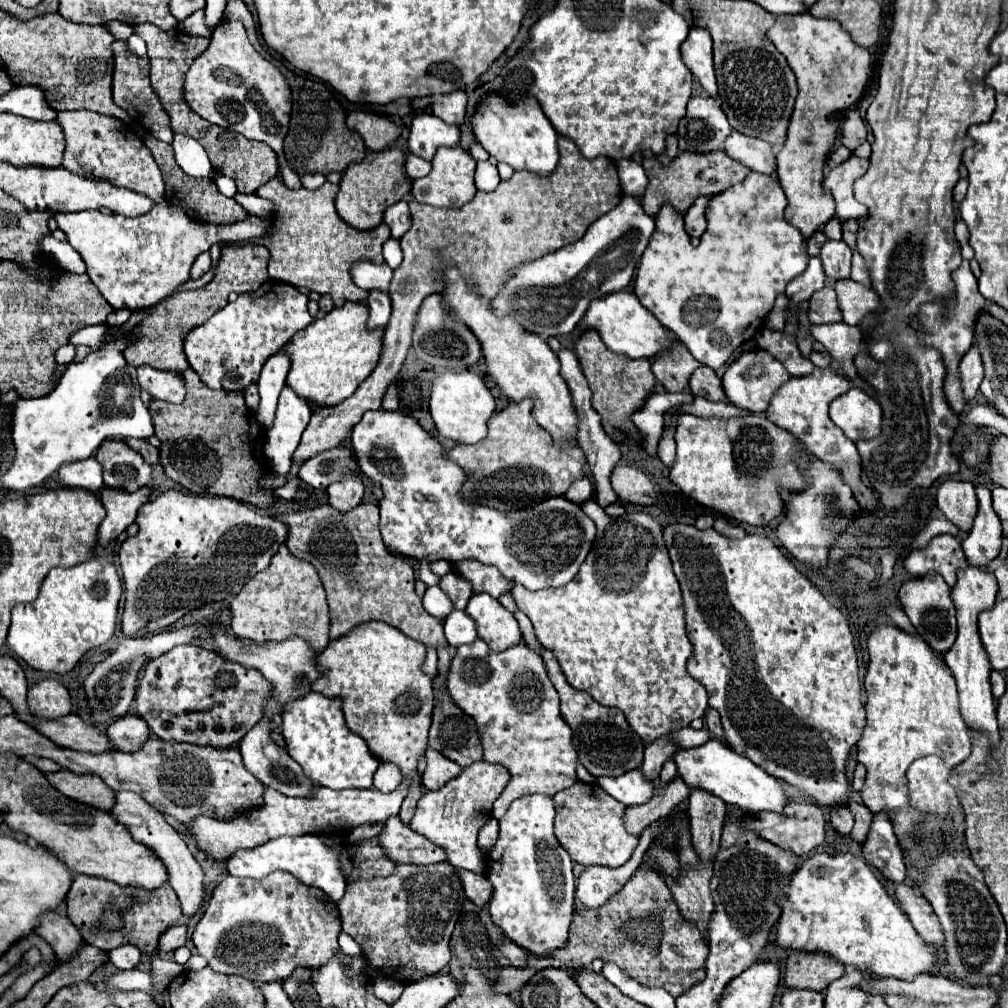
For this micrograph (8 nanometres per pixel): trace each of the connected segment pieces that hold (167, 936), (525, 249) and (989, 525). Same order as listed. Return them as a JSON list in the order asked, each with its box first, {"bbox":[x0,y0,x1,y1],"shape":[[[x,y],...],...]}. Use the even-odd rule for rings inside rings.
[{"bbox":[160,923,186,953],"shape":[[[184,923],[172,925],[172,929],[162,933],[162,937],[160,937],[160,951],[170,953],[170,951],[182,947],[184,943],[186,943],[186,925]]]},{"bbox":[292,137,622,463],"shape":[[[568,137],[558,139],[560,161],[556,171],[550,177],[538,177],[534,173],[516,171],[510,181],[502,181],[496,191],[482,193],[460,209],[446,207],[430,207],[418,201],[410,201],[412,227],[400,239],[404,261],[394,271],[394,279],[390,283],[392,297],[392,317],[384,331],[382,355],[374,371],[362,381],[352,397],[334,405],[320,407],[312,413],[312,419],[302,433],[300,445],[294,451],[292,463],[304,463],[310,457],[316,457],[322,451],[336,447],[340,441],[350,437],[352,427],[362,419],[362,415],[370,409],[380,409],[382,397],[390,381],[398,375],[402,361],[412,345],[412,331],[416,323],[416,313],[426,299],[426,295],[442,289],[436,279],[436,253],[438,259],[446,259],[456,263],[464,277],[472,285],[480,289],[480,293],[488,299],[494,299],[504,287],[504,281],[510,277],[512,269],[522,263],[536,261],[546,253],[554,253],[556,249],[576,243],[586,229],[622,199],[616,165],[608,157],[586,159],[576,149],[576,145]]]},{"bbox":[962,485,1002,565],"shape":[[[976,485],[978,495],[978,515],[968,537],[962,541],[962,549],[968,561],[974,565],[988,565],[1000,553],[1002,527],[996,511],[992,509],[990,489],[986,485]]]}]

